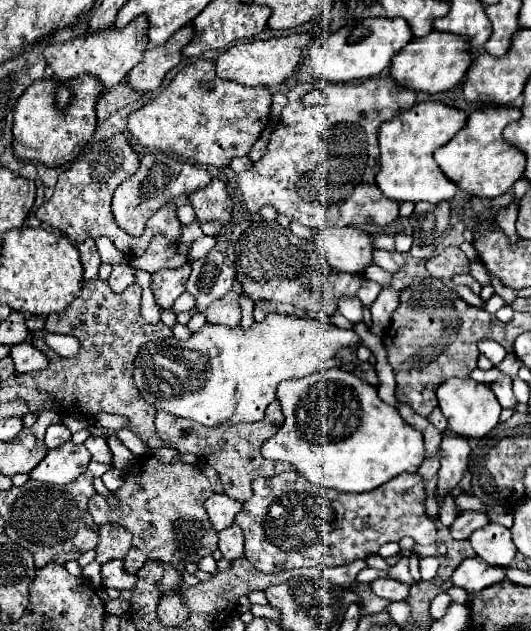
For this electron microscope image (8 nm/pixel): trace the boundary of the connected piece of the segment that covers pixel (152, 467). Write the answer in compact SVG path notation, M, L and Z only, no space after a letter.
M154 456L148 458L136 458L132 462L132 468L128 468L126 480L124 484L118 488L118 492L114 492L120 498L120 510L114 510L106 504L104 496L94 494L92 500L88 502L88 510L92 512L94 524L106 524L106 522L116 522L120 526L124 526L126 530L132 532L132 548L124 558L124 566L128 572L136 574L138 568L146 562L146 560L160 560L166 564L172 564L176 570L184 570L184 564L180 562L198 562L200 558L212 554L218 548L218 534L212 528L212 524L208 524L208 514L204 512L204 502L214 494L208 478L202 474L202 470L194 464L174 464L174 466L164 466L160 464Z

